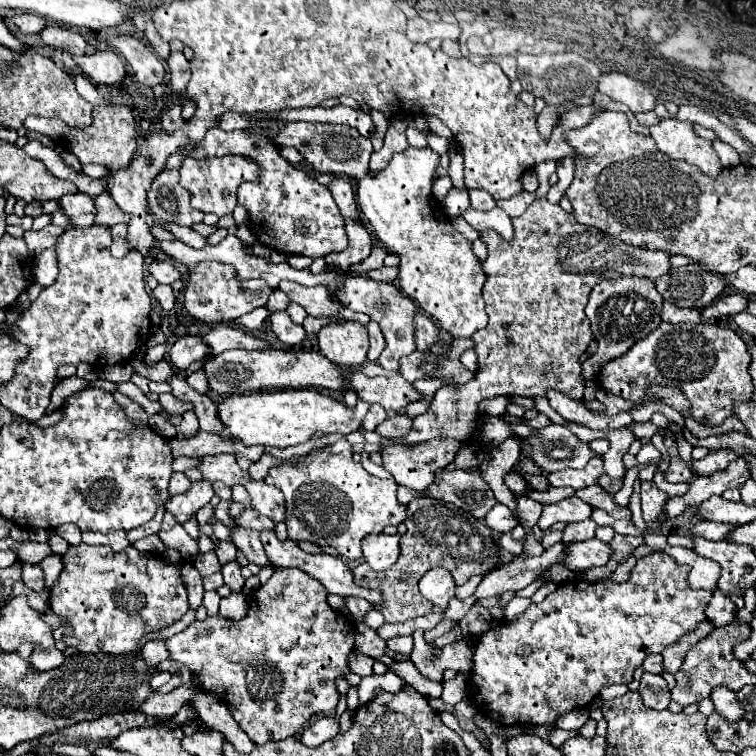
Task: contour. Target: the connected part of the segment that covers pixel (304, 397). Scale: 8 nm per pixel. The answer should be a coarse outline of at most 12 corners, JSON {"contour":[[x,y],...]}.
{"contour":[[315,389],[231,395],[225,437],[289,447],[361,429],[355,409]]}

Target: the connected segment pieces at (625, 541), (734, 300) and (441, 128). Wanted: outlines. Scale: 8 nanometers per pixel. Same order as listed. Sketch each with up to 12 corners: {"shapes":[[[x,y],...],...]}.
{"shapes":[[[619,535],[611,539],[611,559],[599,567],[599,575],[613,571],[615,565],[629,557],[629,551],[643,545],[643,537]],[[745,295],[715,299],[701,311],[703,321],[745,311]],[[427,117],[435,135],[451,139],[451,129],[443,121]]]}

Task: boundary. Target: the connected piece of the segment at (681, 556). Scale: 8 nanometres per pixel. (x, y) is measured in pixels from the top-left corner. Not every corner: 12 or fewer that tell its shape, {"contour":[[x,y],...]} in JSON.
{"contour":[[682,546],[663,549],[687,563],[691,589],[713,589],[719,565]]}

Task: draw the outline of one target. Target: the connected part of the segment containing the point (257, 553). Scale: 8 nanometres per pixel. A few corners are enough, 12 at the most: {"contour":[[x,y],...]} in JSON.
{"contour":[[251,529],[231,531],[233,543],[261,569],[273,567],[259,533]]}

